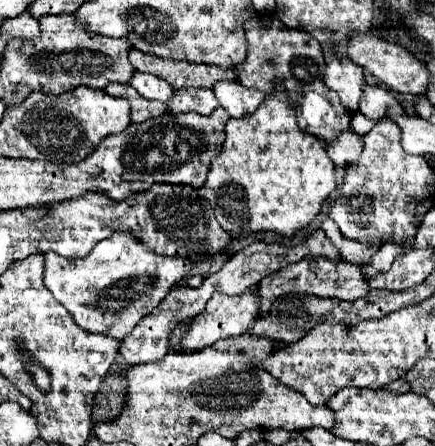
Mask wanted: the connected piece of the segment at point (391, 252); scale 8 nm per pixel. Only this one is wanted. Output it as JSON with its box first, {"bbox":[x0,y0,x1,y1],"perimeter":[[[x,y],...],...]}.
{"bbox":[361,244,409,280],"perimeter":[[[385,244],[385,246],[381,246],[381,248],[373,254],[371,262],[367,262],[367,264],[361,268],[363,278],[365,278],[365,280],[371,280],[375,274],[385,272],[385,270],[393,264],[393,260],[395,260],[399,254],[407,252],[407,250],[409,250],[407,246],[405,246],[405,248],[397,248],[395,244]]]}

